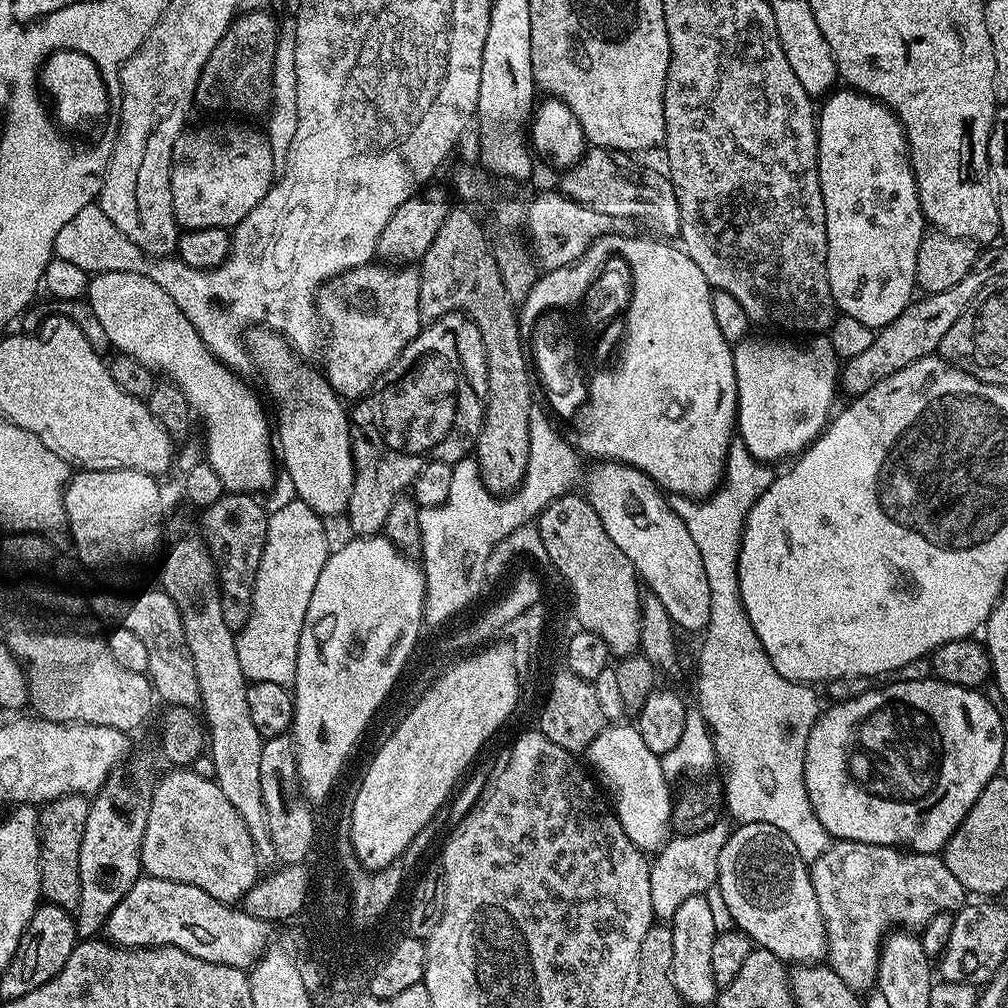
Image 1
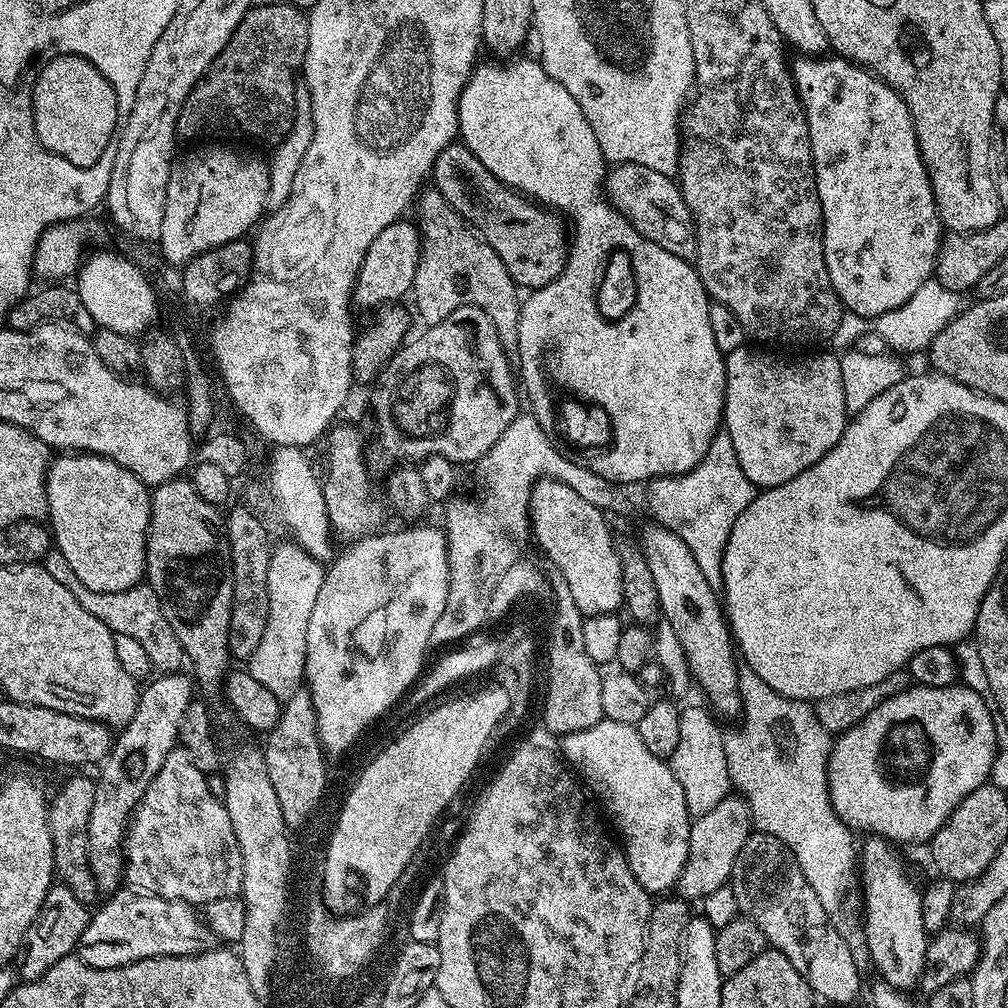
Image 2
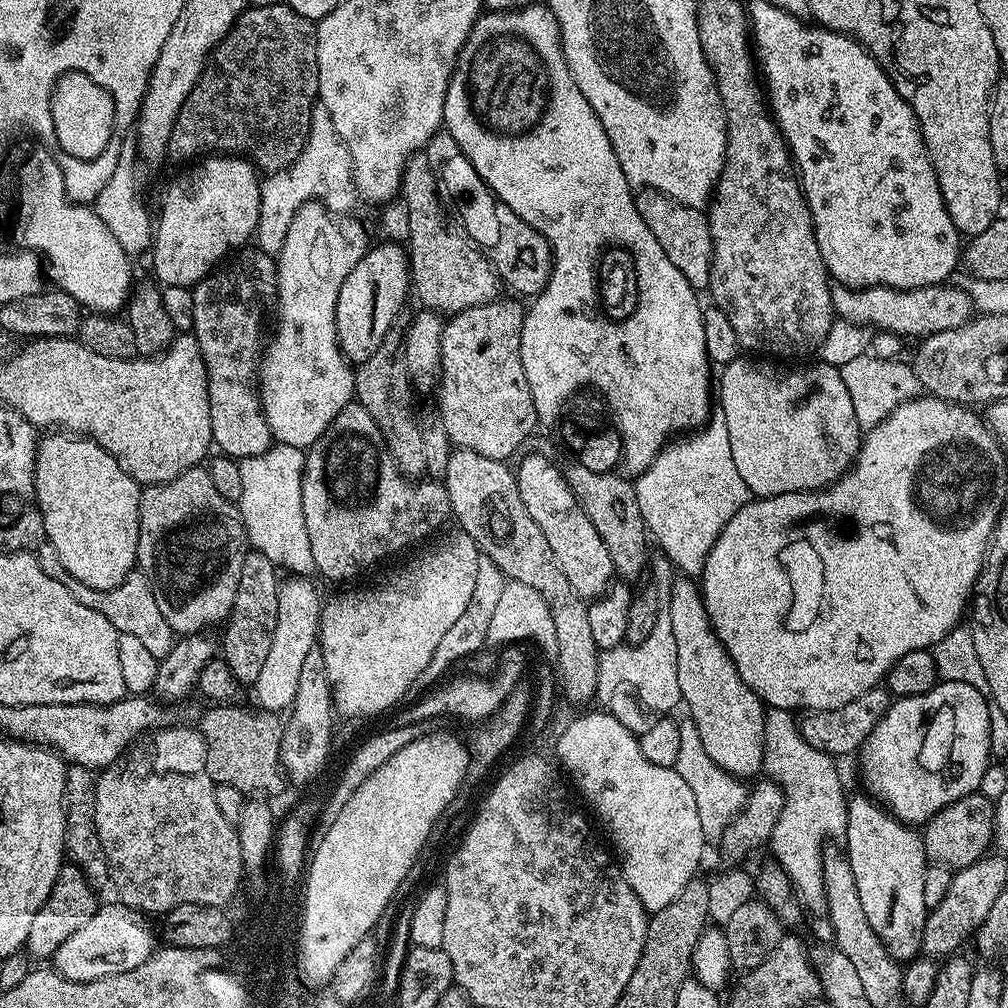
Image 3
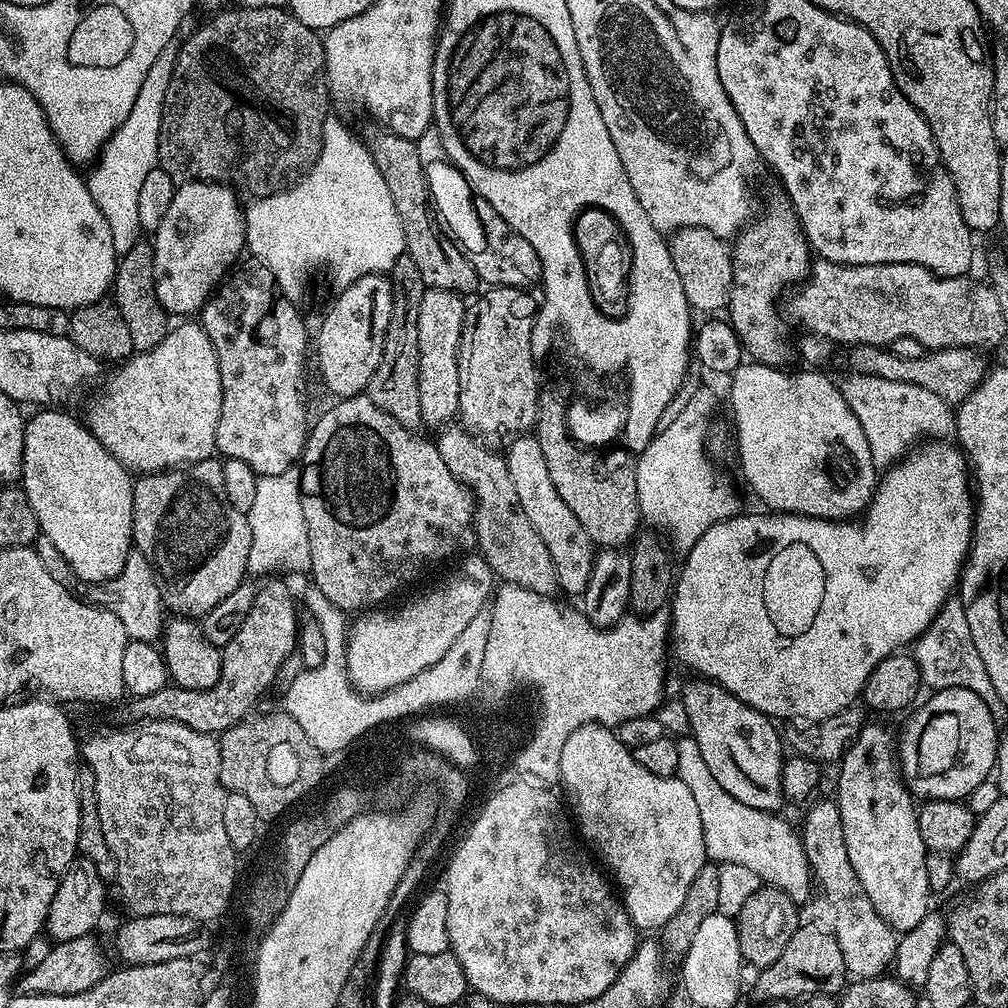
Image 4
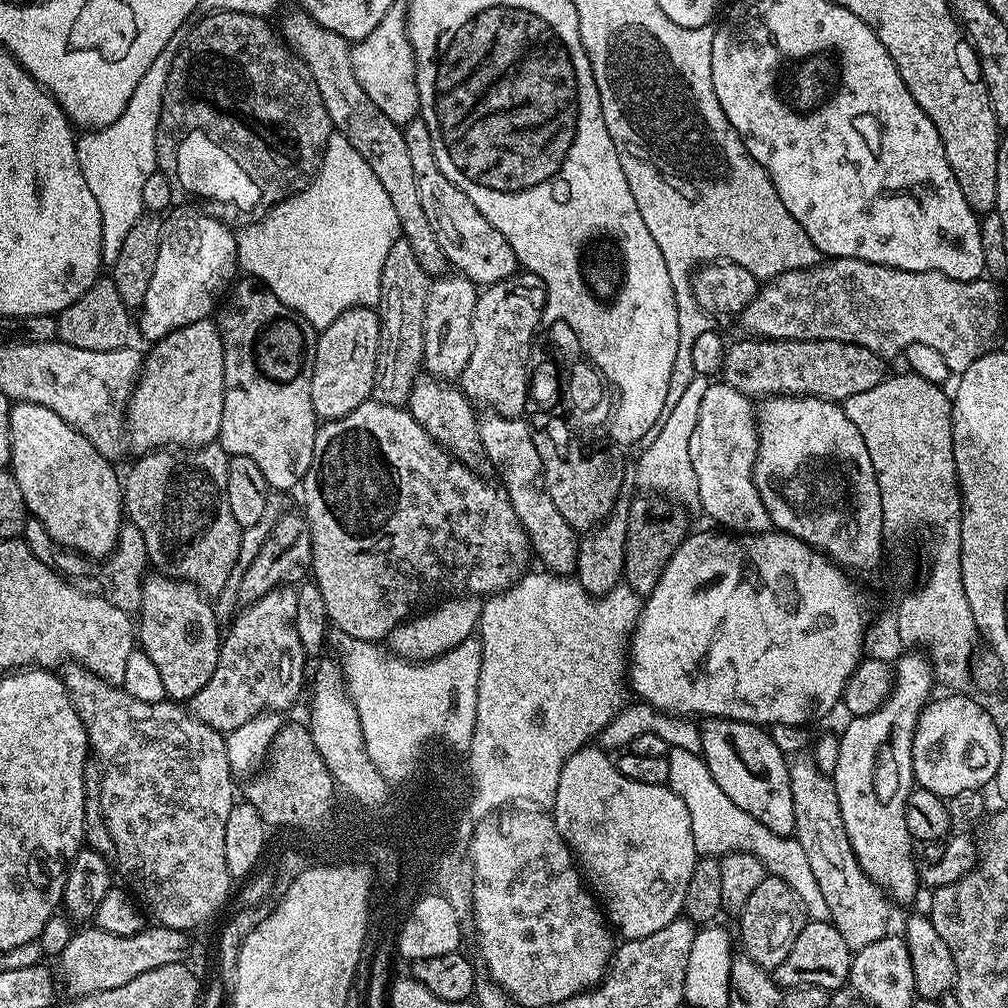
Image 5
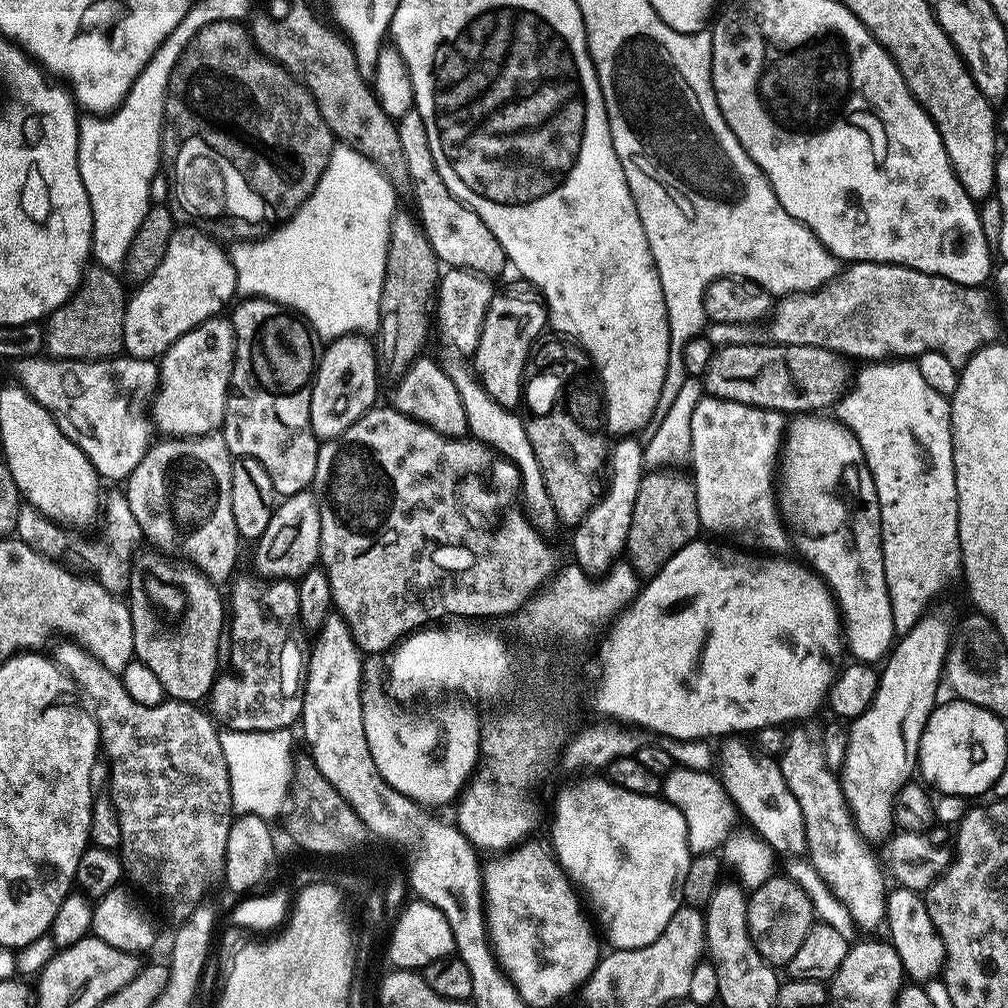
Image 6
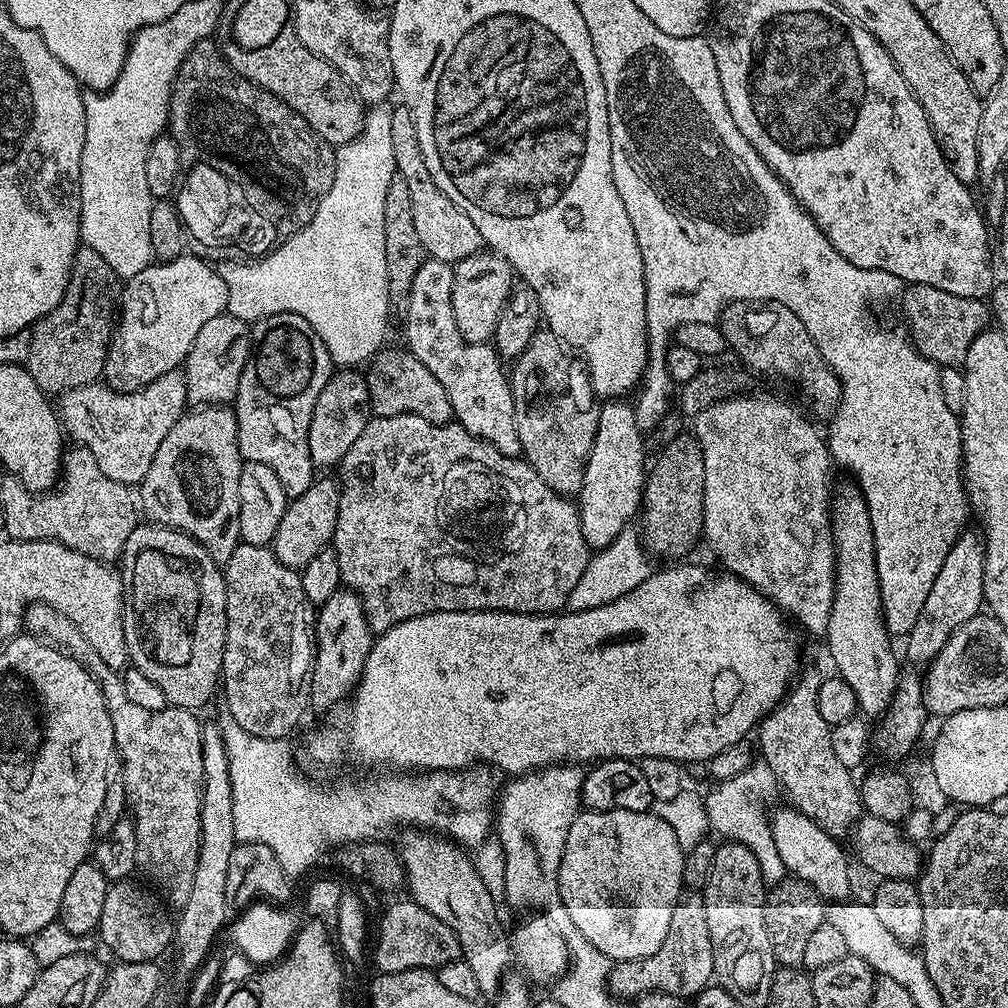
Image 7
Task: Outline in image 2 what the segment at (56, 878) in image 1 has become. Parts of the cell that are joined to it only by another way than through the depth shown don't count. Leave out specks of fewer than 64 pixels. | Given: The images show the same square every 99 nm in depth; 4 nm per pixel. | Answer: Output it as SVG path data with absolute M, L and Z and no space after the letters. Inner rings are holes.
M72 776L56 793L51 793L48 806L48 825L54 846L55 875L67 888L74 890L74 898L91 905L98 896L94 874L90 874L88 861L88 823L90 810L94 807L96 780L88 776Z

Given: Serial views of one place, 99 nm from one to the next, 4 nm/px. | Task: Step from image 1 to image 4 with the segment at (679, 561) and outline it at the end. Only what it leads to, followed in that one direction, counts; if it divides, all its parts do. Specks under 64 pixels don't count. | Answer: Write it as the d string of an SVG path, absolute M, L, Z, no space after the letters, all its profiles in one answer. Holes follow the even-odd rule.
M707 678L695 679L684 688L684 712L688 715L691 739L696 741L698 750L706 761L706 770L714 774L718 786L722 786L722 790L726 790L730 798L738 798L738 802L746 802L746 806L754 806L754 810L776 812L779 804L784 804L786 800L782 786L786 748L777 725L758 710L746 706L746 702L730 694L721 684L714 684Z

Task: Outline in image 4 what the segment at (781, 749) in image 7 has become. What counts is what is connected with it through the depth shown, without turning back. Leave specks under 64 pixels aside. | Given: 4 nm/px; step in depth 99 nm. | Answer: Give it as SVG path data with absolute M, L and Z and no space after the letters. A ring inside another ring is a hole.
M835 799L820 800L817 804L809 803L806 809L808 813L804 816L802 839L808 867L812 870L819 891L821 888L825 898L828 899L828 908L832 911L830 928L838 942L838 950L842 950L844 967L853 977L861 980L875 980L885 975L895 961L898 933L874 910L870 898L866 898L866 890L862 890L862 882L858 882L858 874L854 874L854 866L850 866L850 854L846 854L846 838L842 834L842 814L838 810Z

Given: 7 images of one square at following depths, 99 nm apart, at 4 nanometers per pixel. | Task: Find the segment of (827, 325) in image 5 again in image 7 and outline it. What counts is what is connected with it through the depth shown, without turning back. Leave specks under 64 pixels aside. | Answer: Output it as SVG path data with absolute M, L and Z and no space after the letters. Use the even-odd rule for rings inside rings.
M925 284L909 285L901 295L901 302L912 343L939 367L961 367L970 343L990 324L990 308L984 300L959 297Z

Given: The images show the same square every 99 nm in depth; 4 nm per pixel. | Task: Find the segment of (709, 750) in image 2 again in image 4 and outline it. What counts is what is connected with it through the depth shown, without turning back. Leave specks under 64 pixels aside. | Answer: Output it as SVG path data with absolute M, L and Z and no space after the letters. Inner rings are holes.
M680 738L676 740L676 745L678 746L676 775L682 782L686 782L690 794L694 794L694 803L698 806L698 815L702 818L702 838L706 842L708 860L717 865L747 866L753 874L758 874L761 885L782 890L782 894L789 896L797 906L804 906L812 888L814 892L814 877L811 868L808 867L801 833L797 829L795 832L776 812L754 810L754 806L746 806L746 802L738 802L738 798L730 798L730 794L726 794L726 790L722 790L722 786L718 786L714 774L710 774L710 770L706 770L706 761L703 760L695 740Z

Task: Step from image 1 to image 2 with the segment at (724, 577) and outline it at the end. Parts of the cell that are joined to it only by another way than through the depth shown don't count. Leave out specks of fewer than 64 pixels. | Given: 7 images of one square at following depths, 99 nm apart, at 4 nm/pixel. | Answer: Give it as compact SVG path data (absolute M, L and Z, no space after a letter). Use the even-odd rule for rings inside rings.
M721 430L714 434L710 450L706 450L702 462L698 462L694 470L681 476L657 476L647 485L646 508L649 513L652 511L651 519L655 523L682 538L690 554L694 554L702 578L706 578L712 588L720 590L724 587L722 558L726 542L730 542L730 530L734 530L738 514L750 506L757 491L750 478L742 474L742 466L738 466L738 454L734 454L730 434ZM747 670L740 674L740 697L742 698L742 719L740 732L730 735L724 741L726 766L732 779L732 788L748 804L751 827L774 838L787 852L794 854L810 890L818 894L818 902L830 914L844 904L844 891L848 879L854 876L854 865L858 860L858 848L852 845L853 829L848 828L838 818L828 793L828 755L832 752L833 737L818 722L815 707L807 700L795 700L770 690L758 674Z

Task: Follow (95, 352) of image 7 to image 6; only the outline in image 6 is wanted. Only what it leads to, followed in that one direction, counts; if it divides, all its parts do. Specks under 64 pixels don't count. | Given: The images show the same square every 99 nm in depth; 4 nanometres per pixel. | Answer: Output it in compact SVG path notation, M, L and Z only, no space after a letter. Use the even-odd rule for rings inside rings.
M92 266L76 292L47 317L43 351L53 360L110 360L124 352L124 311L128 305L124 284L111 268Z

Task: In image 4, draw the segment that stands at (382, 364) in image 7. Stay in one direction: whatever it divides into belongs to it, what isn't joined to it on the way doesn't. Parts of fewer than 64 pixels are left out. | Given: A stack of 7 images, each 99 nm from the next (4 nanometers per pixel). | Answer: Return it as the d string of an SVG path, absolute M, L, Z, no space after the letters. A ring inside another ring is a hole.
M463 426L445 427L437 436L440 437L435 437L434 443L438 454L442 454L442 462L446 462L446 470L450 470L450 474L454 474L454 478L465 484L472 494L479 555L501 581L515 582L526 590L534 590L536 594L555 597L558 585L550 552L546 550L542 538L538 538L538 530L530 526L530 518L526 518L518 502L507 459L501 453L499 456L491 452L487 443Z

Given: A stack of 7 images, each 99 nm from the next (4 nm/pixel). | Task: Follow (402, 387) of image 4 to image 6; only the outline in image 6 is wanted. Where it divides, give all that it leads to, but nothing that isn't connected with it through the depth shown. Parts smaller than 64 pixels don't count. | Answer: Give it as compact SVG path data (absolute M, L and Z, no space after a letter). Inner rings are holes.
M400 206L390 218L386 274L382 282L382 302L380 303L378 333L380 341L377 339L374 344L378 353L379 367L393 374L406 371L425 351L428 322L430 326L430 303L433 301L434 289L442 275L442 265L434 254L434 246L430 246L419 219L409 209L408 212L404 206Z

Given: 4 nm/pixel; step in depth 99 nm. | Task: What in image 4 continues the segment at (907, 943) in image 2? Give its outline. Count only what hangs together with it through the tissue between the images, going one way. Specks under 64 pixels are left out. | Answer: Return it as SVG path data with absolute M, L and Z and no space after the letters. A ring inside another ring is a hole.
M865 723L864 729L854 738L838 761L840 773L836 776L836 793L834 799L842 814L842 834L846 838L846 854L850 854L850 866L866 890L866 898L885 922L897 933L903 934L914 930L930 910L928 896L930 889L926 882L926 857L929 850L918 834L916 821L917 805L914 797L904 785L898 763L898 740L880 724Z

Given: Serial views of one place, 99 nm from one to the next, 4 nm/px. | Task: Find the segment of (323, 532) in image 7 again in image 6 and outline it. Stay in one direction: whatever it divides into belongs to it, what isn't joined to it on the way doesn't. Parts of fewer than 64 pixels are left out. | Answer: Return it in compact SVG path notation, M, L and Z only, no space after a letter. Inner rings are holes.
M315 491L299 492L279 501L270 523L254 548L255 571L265 579L299 581L310 569L317 567L322 542L320 502Z

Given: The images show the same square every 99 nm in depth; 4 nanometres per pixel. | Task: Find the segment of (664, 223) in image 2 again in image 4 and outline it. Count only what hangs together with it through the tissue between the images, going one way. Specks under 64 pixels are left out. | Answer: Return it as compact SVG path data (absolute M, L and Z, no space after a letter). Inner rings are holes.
M680 228L671 233L668 249L670 258L674 258L674 270L678 270L678 278L682 278L682 290L686 293L686 302L693 313L716 314L725 307L730 298L732 289L732 248L727 244L725 237L710 234L710 230L701 228Z

